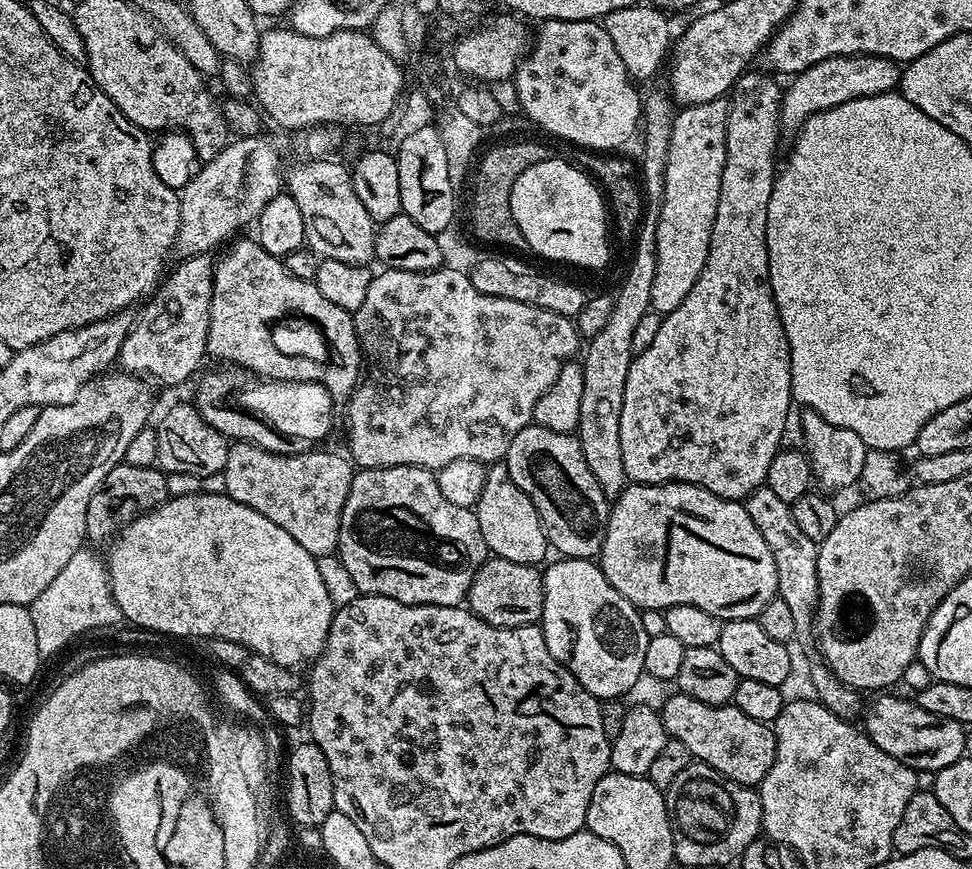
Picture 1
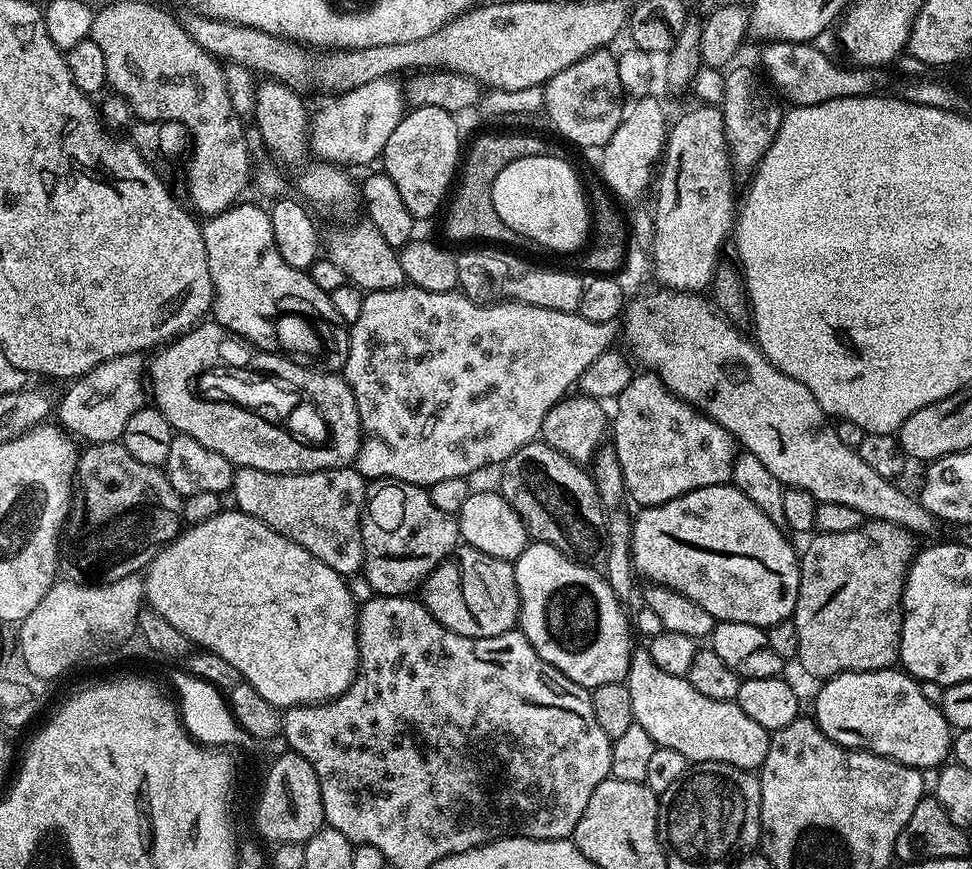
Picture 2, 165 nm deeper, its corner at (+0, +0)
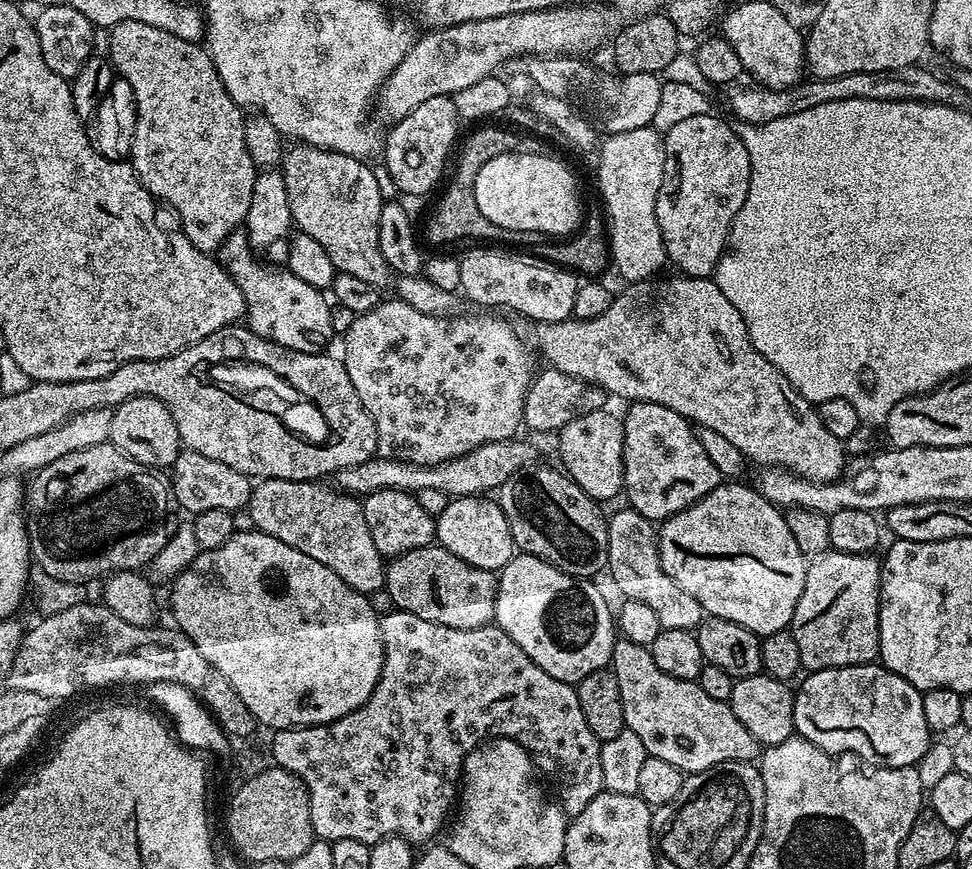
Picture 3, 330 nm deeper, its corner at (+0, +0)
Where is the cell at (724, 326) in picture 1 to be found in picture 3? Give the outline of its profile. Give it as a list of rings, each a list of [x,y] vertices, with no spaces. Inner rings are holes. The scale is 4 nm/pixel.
[[[641,400],[627,405],[624,422],[624,492],[635,512],[653,522],[686,510],[722,482],[722,475],[702,448],[697,429],[682,414]]]

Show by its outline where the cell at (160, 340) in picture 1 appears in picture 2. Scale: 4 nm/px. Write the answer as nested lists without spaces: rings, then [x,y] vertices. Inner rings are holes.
[[[139,352],[122,354],[118,358],[110,358],[98,366],[94,366],[85,374],[77,376],[67,385],[68,388],[58,400],[58,412],[60,408],[60,420],[58,424],[61,429],[67,430],[73,437],[79,438],[88,444],[115,444],[121,439],[126,430],[126,422],[138,414],[140,408],[146,404],[146,360]]]

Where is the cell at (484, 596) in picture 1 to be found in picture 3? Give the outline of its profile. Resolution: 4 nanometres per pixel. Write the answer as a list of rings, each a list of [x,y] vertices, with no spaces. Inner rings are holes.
[[[435,542],[426,548],[391,557],[384,573],[384,587],[399,611],[462,630],[487,628],[495,621],[497,583],[493,573],[470,566],[470,562],[450,554],[450,550]]]

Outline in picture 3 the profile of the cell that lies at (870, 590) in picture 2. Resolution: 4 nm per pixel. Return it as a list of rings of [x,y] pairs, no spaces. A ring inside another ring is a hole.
[[[829,550],[805,567],[802,594],[790,625],[794,642],[798,642],[801,669],[845,668],[870,664],[879,657],[880,566],[881,561],[872,554]]]

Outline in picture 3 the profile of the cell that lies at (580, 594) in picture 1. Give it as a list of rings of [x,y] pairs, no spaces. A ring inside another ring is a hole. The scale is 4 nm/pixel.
[[[513,555],[506,567],[499,569],[496,585],[495,623],[527,656],[550,678],[558,678],[573,686],[580,683],[586,674],[608,668],[612,662],[612,651],[618,639],[618,629],[613,609],[608,609],[608,600],[592,585],[588,578],[577,578],[558,570],[550,562],[537,556]]]

